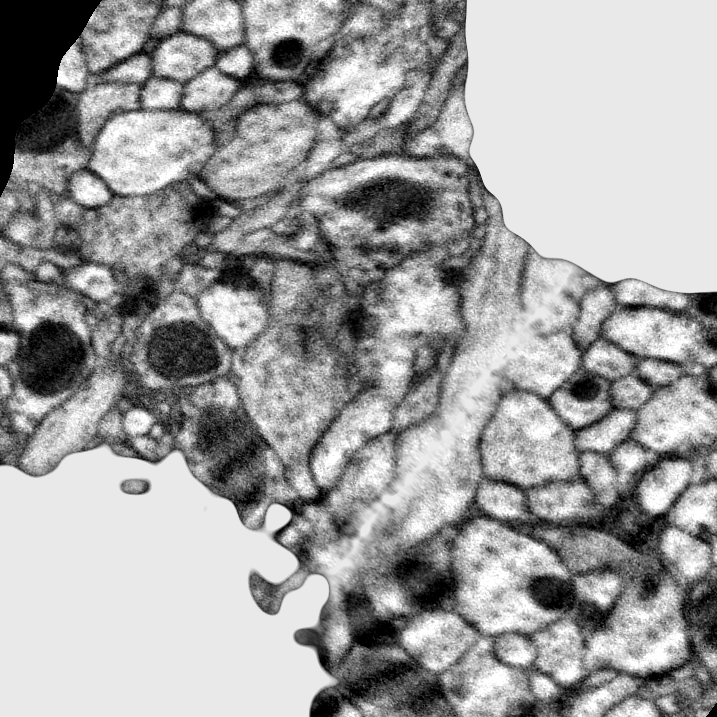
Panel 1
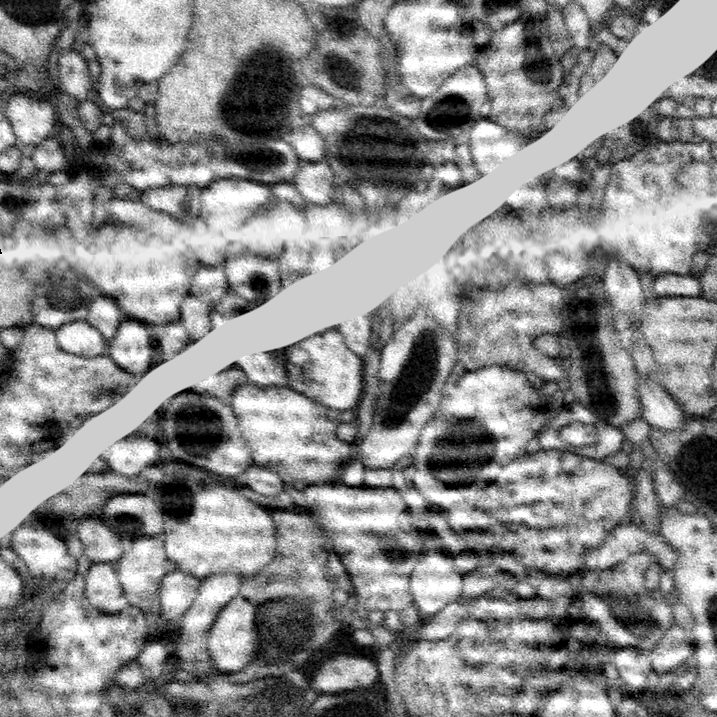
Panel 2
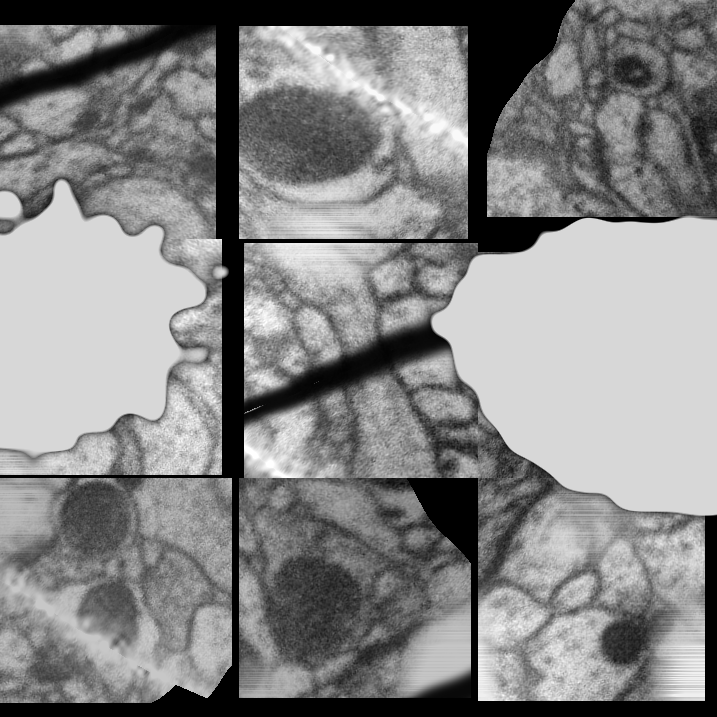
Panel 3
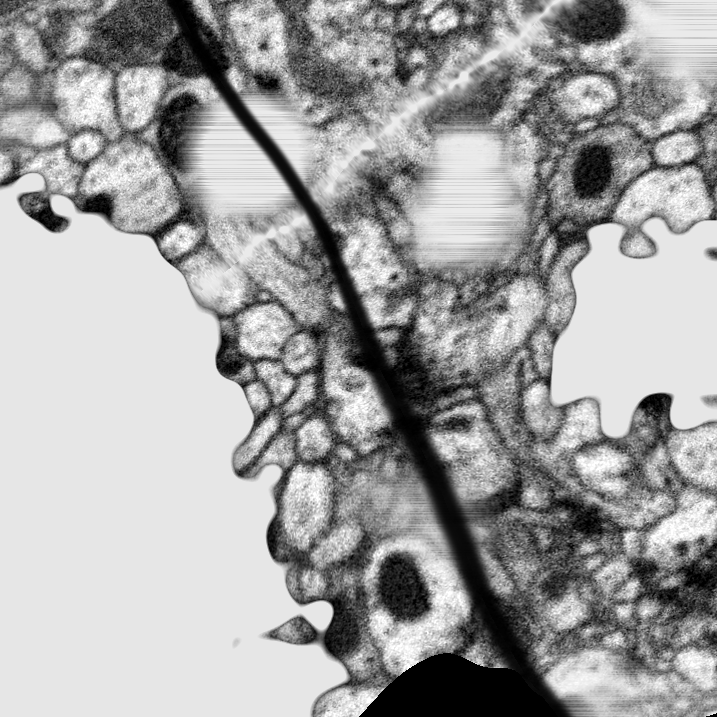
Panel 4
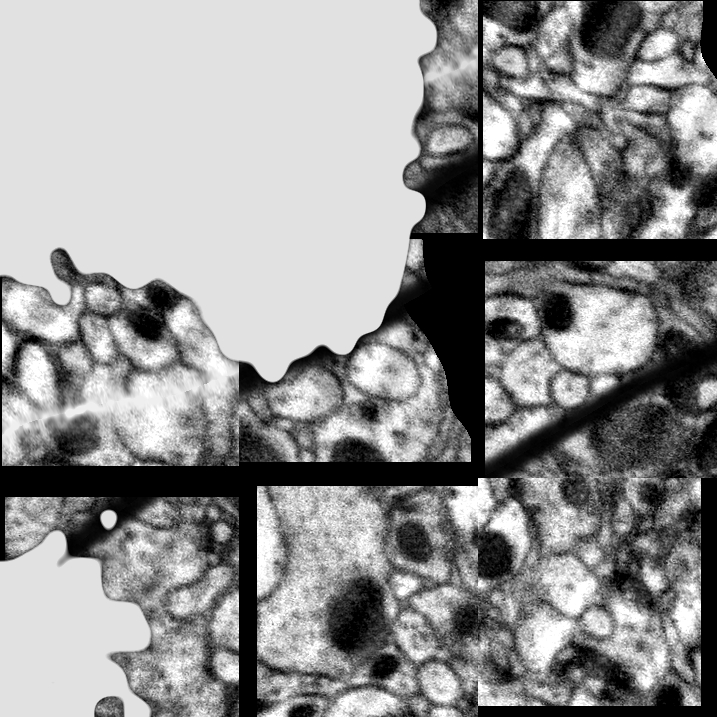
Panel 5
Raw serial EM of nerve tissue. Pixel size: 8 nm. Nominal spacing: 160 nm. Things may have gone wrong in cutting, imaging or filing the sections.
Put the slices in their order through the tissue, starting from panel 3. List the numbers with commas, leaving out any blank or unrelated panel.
3, 1, 4, 5, 2

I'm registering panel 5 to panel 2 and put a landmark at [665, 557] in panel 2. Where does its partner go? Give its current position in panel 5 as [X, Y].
[274, 404]

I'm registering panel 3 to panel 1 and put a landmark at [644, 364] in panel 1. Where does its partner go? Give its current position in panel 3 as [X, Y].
[13, 153]

